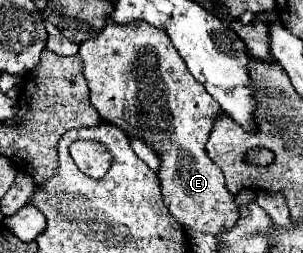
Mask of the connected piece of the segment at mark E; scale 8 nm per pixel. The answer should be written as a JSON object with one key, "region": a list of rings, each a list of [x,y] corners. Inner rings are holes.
{"region":[[[109,21],[99,37],[93,41],[85,41],[79,47],[79,57],[85,63],[85,79],[89,83],[91,91],[91,105],[97,109],[101,119],[105,123],[111,123],[119,127],[129,139],[149,141],[147,147],[157,155],[159,159],[159,171],[157,177],[161,181],[161,193],[165,199],[167,209],[171,215],[183,225],[183,229],[193,233],[211,233],[219,235],[225,229],[233,227],[239,219],[239,211],[235,205],[231,205],[233,195],[227,189],[223,171],[217,167],[215,161],[205,151],[209,133],[215,125],[215,119],[223,113],[219,105],[209,97],[209,93],[199,85],[185,61],[179,57],[177,49],[171,45],[171,39],[163,29],[153,27],[147,21],[131,21],[125,25]]]}

